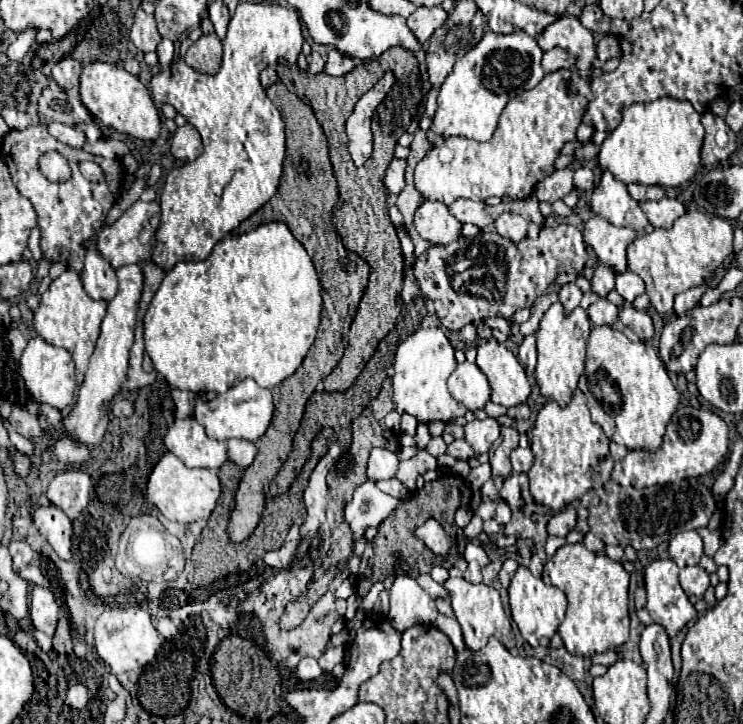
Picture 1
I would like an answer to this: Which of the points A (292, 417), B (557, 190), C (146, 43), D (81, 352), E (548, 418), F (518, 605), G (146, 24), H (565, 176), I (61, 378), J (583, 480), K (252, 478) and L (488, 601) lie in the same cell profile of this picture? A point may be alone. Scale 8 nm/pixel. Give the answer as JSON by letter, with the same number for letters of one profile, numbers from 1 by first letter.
{"A":1,"B":2,"C":3,"D":4,"E":5,"F":6,"G":3,"H":2,"I":7,"J":5,"K":1,"L":8}

